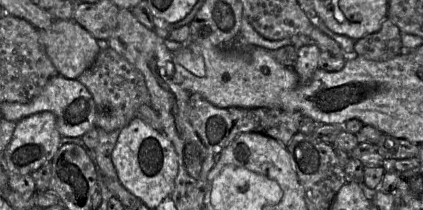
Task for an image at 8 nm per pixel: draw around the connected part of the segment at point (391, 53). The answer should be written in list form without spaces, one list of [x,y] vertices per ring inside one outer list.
[[[386,17],[380,30],[355,41],[354,53],[373,61],[390,60],[405,51],[401,34],[400,28]]]

